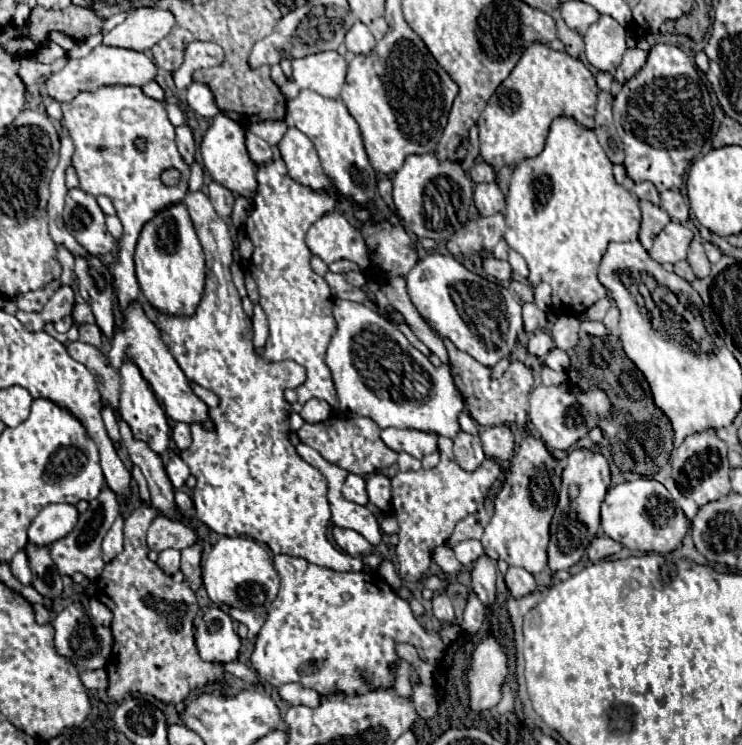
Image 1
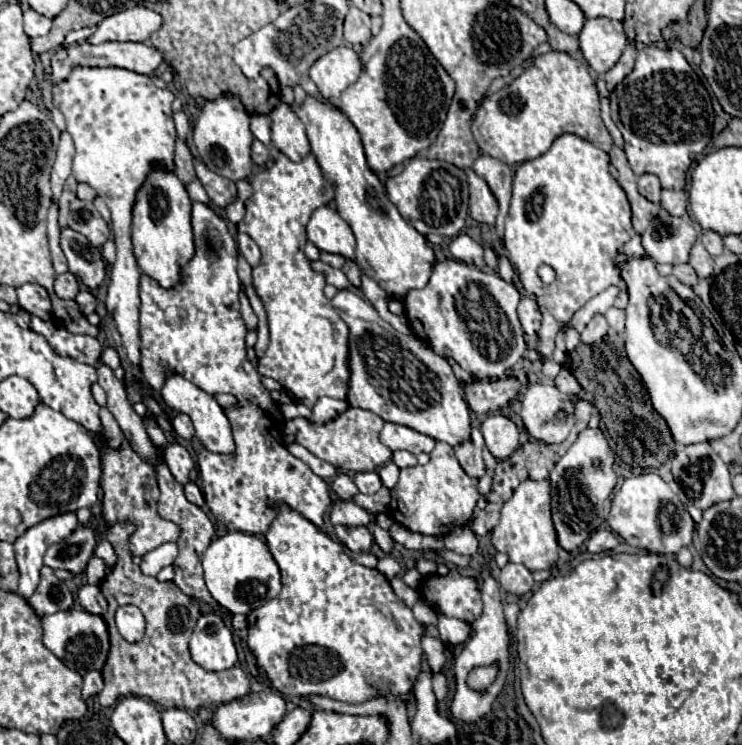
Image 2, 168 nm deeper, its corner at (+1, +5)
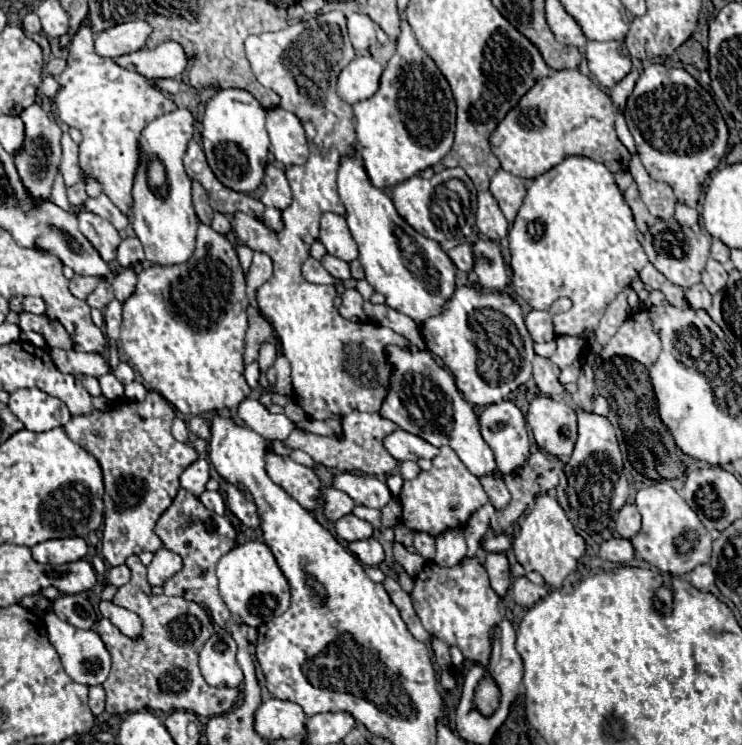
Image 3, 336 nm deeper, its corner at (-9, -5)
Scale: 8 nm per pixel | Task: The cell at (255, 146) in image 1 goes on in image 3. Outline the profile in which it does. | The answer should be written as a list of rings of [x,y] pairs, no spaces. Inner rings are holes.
[[[268,164],[266,166],[266,176],[264,176],[264,186],[266,186],[266,192],[262,194],[260,200],[266,206],[280,208],[280,210],[290,206],[292,192],[290,192],[288,180],[286,180],[282,168],[278,168],[276,164]]]

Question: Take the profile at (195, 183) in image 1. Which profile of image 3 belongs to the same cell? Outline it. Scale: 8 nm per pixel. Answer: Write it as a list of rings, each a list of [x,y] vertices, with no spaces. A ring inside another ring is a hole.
[[[216,212],[216,214],[214,214],[214,220],[212,220],[212,228],[214,228],[218,234],[224,234],[224,236],[232,232],[232,226],[230,226],[228,218],[226,218],[224,214],[220,214],[220,212]]]

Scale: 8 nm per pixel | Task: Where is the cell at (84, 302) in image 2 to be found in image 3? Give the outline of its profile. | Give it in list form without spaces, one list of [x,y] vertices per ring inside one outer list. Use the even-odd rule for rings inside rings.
[[[102,280],[102,282],[96,286],[96,290],[88,294],[86,302],[88,302],[88,306],[90,306],[90,308],[104,310],[104,308],[106,308],[106,304],[108,304],[112,298],[114,298],[114,294],[112,294],[112,286],[110,286],[106,280]]]

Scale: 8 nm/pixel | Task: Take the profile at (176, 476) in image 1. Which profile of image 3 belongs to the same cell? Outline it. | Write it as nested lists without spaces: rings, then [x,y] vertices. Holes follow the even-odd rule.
[[[200,458],[194,464],[190,464],[184,474],[180,476],[180,484],[184,490],[188,490],[194,496],[200,496],[206,490],[206,482],[210,480],[210,464]]]

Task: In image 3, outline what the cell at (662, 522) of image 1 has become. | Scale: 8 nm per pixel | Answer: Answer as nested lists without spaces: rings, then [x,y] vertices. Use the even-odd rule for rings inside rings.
[[[662,479],[648,488],[638,490],[636,508],[642,514],[642,530],[632,538],[636,556],[674,576],[682,576],[692,572],[696,566],[710,562],[714,540],[694,510],[690,510],[690,506],[670,486],[669,480]]]

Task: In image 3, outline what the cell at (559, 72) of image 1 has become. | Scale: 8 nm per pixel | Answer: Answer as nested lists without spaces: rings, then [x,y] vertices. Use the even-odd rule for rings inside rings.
[[[558,70],[536,82],[534,90],[528,90],[522,102],[506,114],[490,138],[492,152],[506,172],[520,178],[536,178],[574,154],[594,160],[612,158],[604,162],[610,172],[628,170],[630,152],[616,136],[614,116],[610,96],[588,76],[578,70]]]

